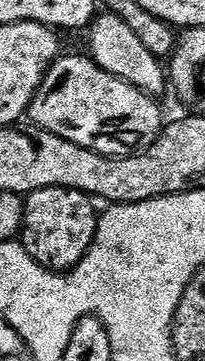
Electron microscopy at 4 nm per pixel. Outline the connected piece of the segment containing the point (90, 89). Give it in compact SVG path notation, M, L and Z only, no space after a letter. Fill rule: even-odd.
M65 53L50 65L40 89L35 93L33 104L29 106L28 118L45 131L55 133L75 145L83 145L83 149L91 149L104 155L136 155L139 151L147 150L161 136L163 130L161 107L157 104L160 102L154 96L107 73L92 58L82 55Z

